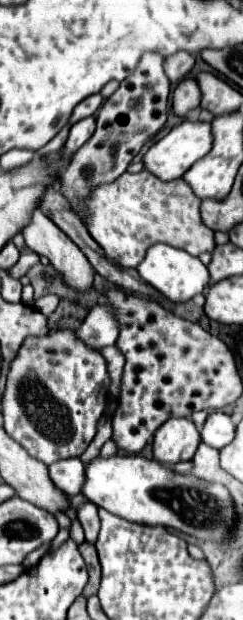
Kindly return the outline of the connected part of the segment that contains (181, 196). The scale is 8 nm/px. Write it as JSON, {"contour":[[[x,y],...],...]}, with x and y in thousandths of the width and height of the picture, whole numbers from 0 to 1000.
{"contour":[[[588,273],[580,279],[506,279],[490,289],[473,289],[465,295],[424,295],[424,298],[407,298],[407,302],[383,302],[374,305],[374,311],[350,318],[350,337],[358,337],[358,350],[350,350],[350,363],[358,363],[358,369],[366,369],[366,376],[374,376],[374,382],[424,398],[424,405],[432,405],[432,411],[465,421],[465,424],[481,424],[481,427],[498,427],[498,431],[564,431],[572,424],[580,424],[580,418],[597,415],[597,405],[605,405],[605,398],[621,398],[621,395],[638,395],[638,392],[679,392],[679,395],[704,395],[704,398],[728,398],[728,402],[761,402],[770,408],[786,408],[786,411],[827,411],[827,408],[877,408],[877,402],[885,402],[885,389],[877,389],[877,373],[835,360],[835,353],[827,353],[827,340],[819,340],[819,334],[827,334],[827,321],[794,311],[794,305],[753,292],[753,289],[712,289],[712,292],[663,292],[663,289],[646,289],[621,276],[605,276],[605,273]]]}

